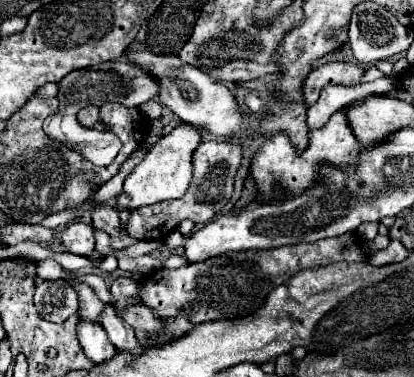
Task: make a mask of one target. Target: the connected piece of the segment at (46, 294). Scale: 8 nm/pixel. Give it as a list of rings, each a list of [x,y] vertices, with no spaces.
[[[63,279],[43,281],[35,289],[35,307],[43,319],[53,323],[63,323],[69,315],[79,311],[77,291]]]

